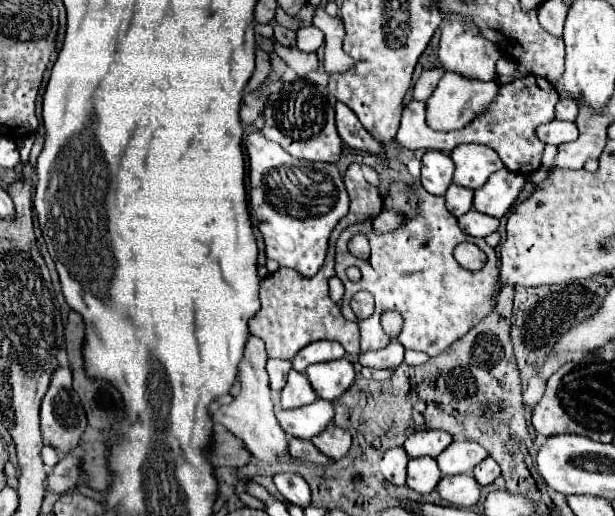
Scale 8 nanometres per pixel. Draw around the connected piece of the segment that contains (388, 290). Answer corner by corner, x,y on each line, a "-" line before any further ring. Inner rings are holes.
393,183
383,207
403,211
407,215
407,223
401,229
385,235
375,235
371,223
357,223
355,227
349,227
345,233
341,233
337,241
335,271
345,285
341,311
345,319
357,321
349,303
357,291
369,291
375,297
375,311
371,317
357,321
361,329
361,353
379,351
391,343
391,337
383,331
381,315
385,311
397,311
403,317
403,327
397,335
397,341
405,349
423,351
429,357
435,357
495,309
499,295
499,269
495,251
485,243
485,239
479,239
477,247
487,253
483,271
463,269
453,259
453,249
463,241
471,241
471,237
459,229
457,219
445,209
445,197
429,195
421,185
407,187
403,183
-
363,231
371,245
369,259
359,259
347,249
351,237
-
351,265
361,269
361,281
357,283
349,281
345,273

